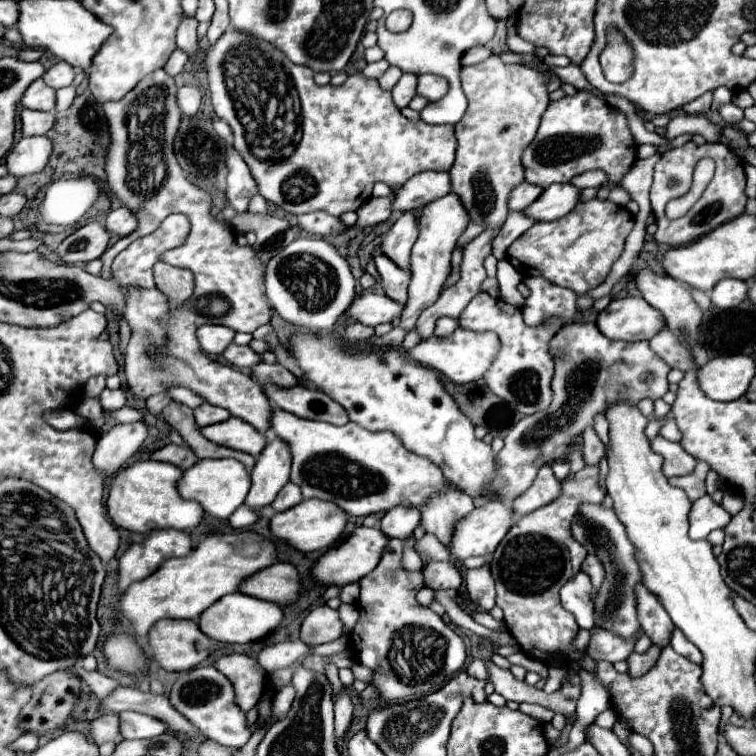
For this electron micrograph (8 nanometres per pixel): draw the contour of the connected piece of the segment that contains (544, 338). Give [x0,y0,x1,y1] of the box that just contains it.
[459,292,555,414]

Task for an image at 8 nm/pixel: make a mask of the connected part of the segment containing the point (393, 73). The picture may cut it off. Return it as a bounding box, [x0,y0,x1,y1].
[379,66,401,90]

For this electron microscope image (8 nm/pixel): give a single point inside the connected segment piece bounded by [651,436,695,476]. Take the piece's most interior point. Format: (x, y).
(677, 461)

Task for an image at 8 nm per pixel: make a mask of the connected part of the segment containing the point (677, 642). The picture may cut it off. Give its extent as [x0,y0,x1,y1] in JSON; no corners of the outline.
[671,630,703,664]

